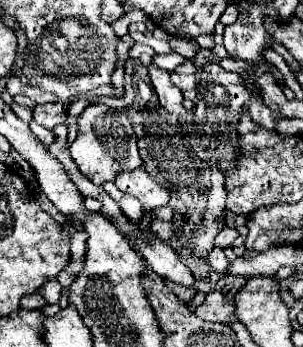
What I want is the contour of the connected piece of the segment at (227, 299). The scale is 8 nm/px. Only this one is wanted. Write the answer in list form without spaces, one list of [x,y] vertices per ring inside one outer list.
[[[233,276],[235,288],[227,296],[221,294],[221,288],[211,291],[207,294],[205,302],[195,310],[195,314],[203,320],[209,320],[209,322],[231,324],[231,318],[235,316],[234,296],[243,288],[243,282],[247,282],[247,280],[243,276]]]

